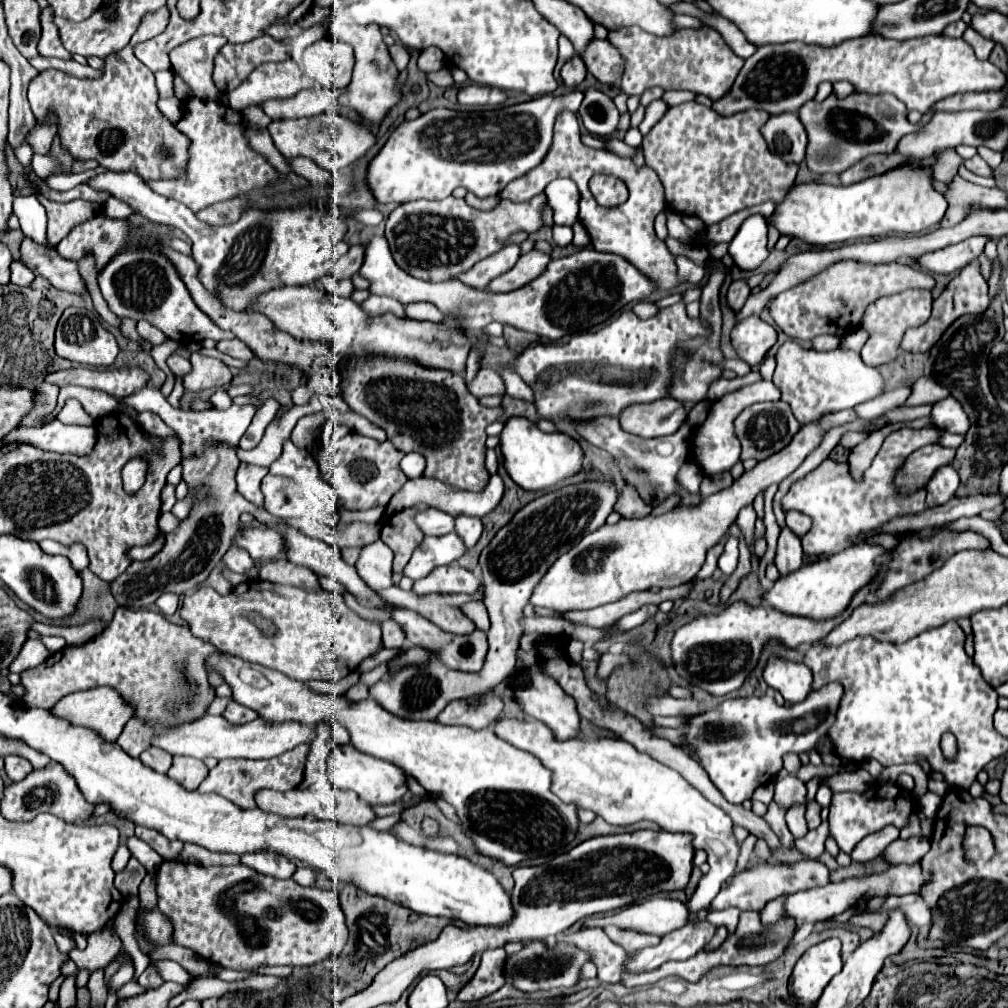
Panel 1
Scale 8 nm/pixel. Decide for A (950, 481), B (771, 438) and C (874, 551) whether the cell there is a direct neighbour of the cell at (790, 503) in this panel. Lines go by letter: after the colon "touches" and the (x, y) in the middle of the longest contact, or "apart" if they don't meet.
A: touches (925, 497)
B: apart
C: touches (833, 553)

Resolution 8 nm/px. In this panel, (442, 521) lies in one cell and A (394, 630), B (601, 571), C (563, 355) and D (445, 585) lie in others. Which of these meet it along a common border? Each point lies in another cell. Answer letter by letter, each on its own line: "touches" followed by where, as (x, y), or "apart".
A: apart
B: apart
C: apart
D: apart

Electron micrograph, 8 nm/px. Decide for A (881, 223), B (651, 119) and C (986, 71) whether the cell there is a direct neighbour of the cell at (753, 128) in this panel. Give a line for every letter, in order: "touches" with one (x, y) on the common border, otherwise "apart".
A: touches (785, 195)
B: touches (656, 123)
C: touches (740, 111)

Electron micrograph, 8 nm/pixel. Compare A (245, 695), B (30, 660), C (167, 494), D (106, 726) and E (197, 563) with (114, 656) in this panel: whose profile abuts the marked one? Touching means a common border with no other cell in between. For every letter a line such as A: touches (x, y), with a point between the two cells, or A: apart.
A: touches (204, 662)
B: touches (37, 665)
C: apart
D: touches (97, 687)
E: touches (133, 608)

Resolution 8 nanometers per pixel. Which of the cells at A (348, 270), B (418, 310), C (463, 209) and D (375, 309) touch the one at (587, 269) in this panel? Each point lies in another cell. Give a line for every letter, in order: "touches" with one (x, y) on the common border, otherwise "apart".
A: touches (363, 259)
B: touches (427, 302)
C: touches (406, 271)
D: touches (388, 296)

